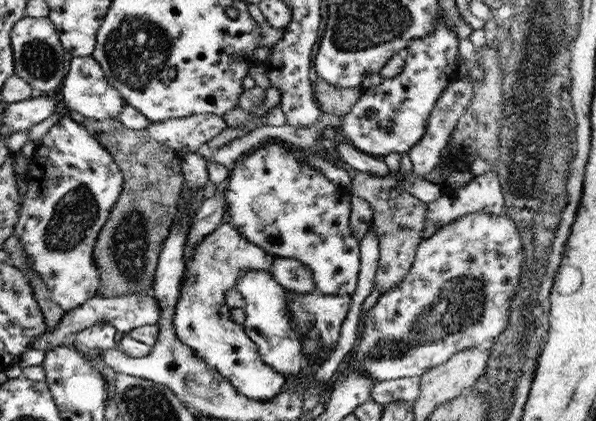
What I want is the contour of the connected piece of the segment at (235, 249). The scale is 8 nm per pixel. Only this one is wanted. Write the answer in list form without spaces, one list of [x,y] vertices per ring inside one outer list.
[[[226,221],[197,243],[194,253],[186,258],[186,273],[174,308],[173,328],[177,338],[191,347],[195,356],[218,370],[240,393],[258,400],[279,395],[287,380],[283,373],[265,363],[244,327],[231,319],[232,308],[225,303],[225,292],[236,288],[240,276],[249,270],[269,272],[273,259],[272,254],[253,244]]]

